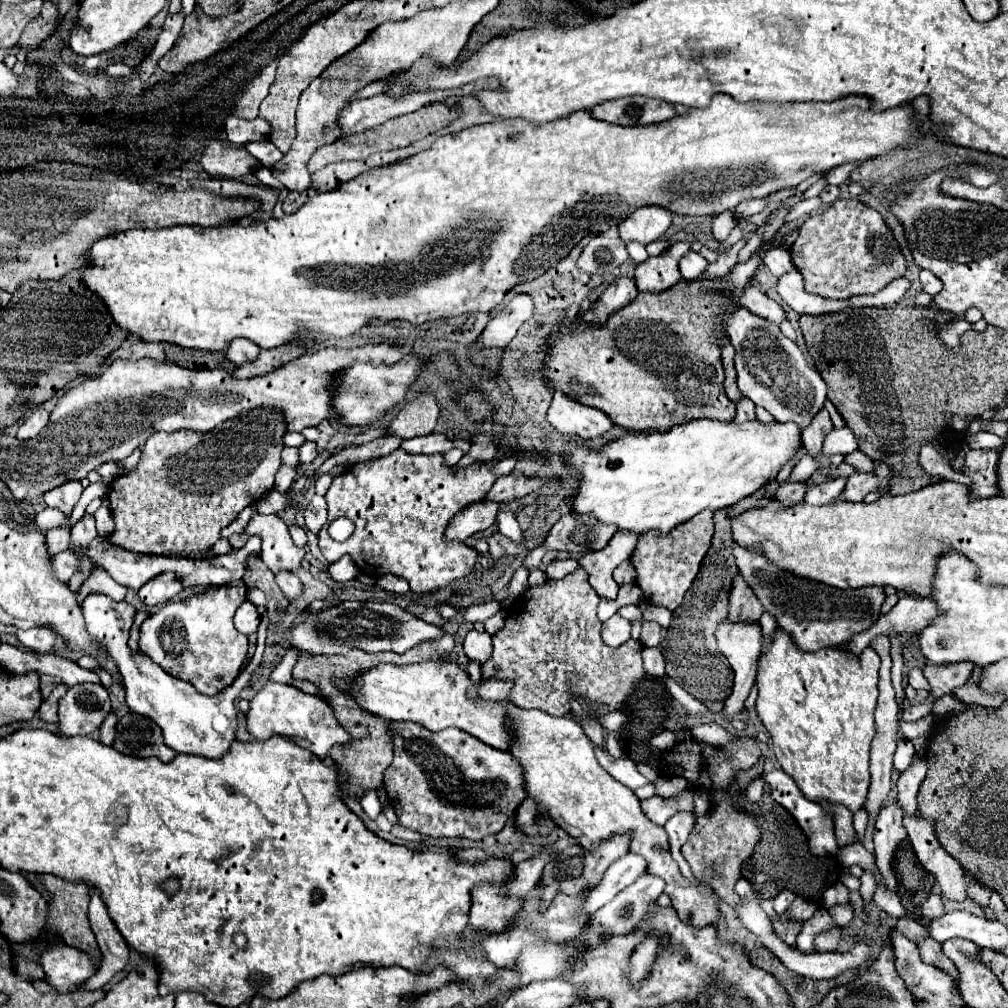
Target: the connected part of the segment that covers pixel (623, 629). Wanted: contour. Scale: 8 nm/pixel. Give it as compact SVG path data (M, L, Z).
M615 614L607 622L603 622L603 626L601 626L601 640L607 646L617 648L617 646L621 646L623 642L627 642L631 638L629 632L631 632L631 622L621 618L619 614Z

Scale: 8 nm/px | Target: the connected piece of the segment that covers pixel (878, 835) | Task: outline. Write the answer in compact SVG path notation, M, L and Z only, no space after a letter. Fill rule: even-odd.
M891 802L881 808L879 818L875 822L875 864L883 878L887 890L897 892L897 878L893 872L893 856L901 842L907 838L903 828L903 812L897 802Z

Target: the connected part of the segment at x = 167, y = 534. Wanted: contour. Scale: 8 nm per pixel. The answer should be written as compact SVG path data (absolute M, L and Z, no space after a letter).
M267 408L245 412L241 418L229 420L227 426L221 426L221 430L215 428L205 434L193 430L181 430L175 434L151 434L141 450L137 470L129 476L119 476L109 488L115 532L107 540L137 554L203 554L219 540L219 532L229 526L245 506L255 504L259 498L263 498L263 494L273 490L275 472L281 466L285 434L285 420Z

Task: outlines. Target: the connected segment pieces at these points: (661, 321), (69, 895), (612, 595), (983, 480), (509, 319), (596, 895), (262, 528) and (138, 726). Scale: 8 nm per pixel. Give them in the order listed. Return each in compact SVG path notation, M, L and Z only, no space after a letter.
M679 280L665 292L637 294L631 304L613 312L605 326L581 328L577 318L565 318L561 332L549 340L551 352L547 354L545 370L551 388L605 412L613 424L633 432L667 432L673 424L685 424L695 418L731 422L735 404L725 396L721 350L709 328L721 326L721 316L731 310L735 310L735 304L725 300L725 296L701 290L701 284Z
M39 876L41 882L47 886L47 890L53 894L53 900L49 904L49 926L57 932L61 932L63 936L63 942L73 946L73 948L79 948L79 950L85 950L89 954L93 954L93 958L97 958L97 962L101 960L101 952L97 948L97 942L95 942L95 936L89 928L89 920L87 920L87 906L89 906L89 888L81 882L67 882L67 880L61 880L57 876Z
M617 532L603 550L587 552L585 556L577 558L579 566L589 574L591 588L601 598L607 598L607 600L615 600L617 598L619 584L613 580L611 572L621 562L631 558L637 540L639 540L639 536L633 536L631 532Z
M969 450L965 454L963 474L973 480L971 492L975 498L989 498L999 494L997 462L999 454L995 450Z
M527 294L515 296L481 332L477 344L481 348L505 348L517 334L519 326L533 316L533 300Z
M631 852L625 854L615 864L609 866L603 882L589 892L589 896L583 902L583 912L593 914L595 910L599 910L605 902L613 900L623 888L633 884L643 874L645 874L645 860Z
M255 514L249 524L245 526L245 530L241 534L233 534L229 536L229 544L233 550L239 550L241 546L245 546L245 542L257 534L263 542L263 550L261 550L261 560L273 570L297 570L301 566L301 560L305 556L303 548L297 548L289 536L289 530L285 526L285 522L271 514Z
M133 712L119 718L113 748L129 756L157 756L161 762L171 762L177 754L165 746L161 728L153 720Z

